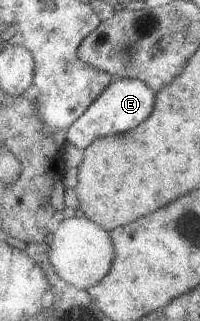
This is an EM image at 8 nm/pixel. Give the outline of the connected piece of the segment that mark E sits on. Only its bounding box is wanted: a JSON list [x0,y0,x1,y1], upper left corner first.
[67,78,156,150]

